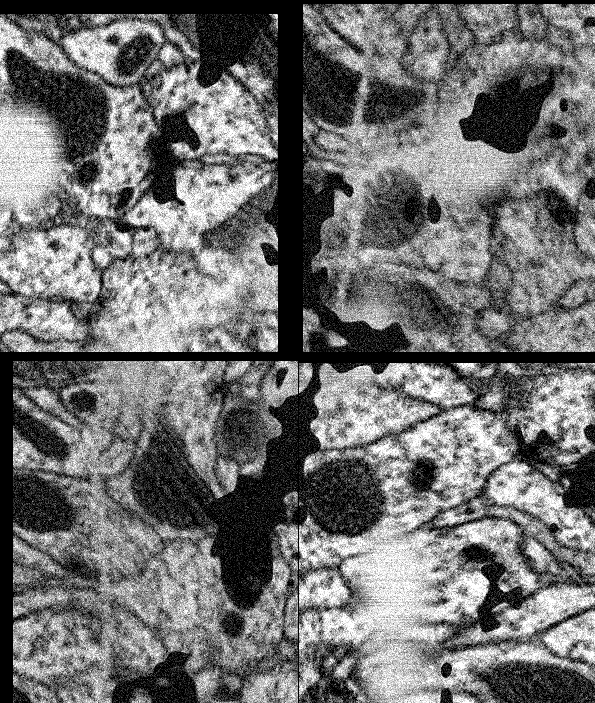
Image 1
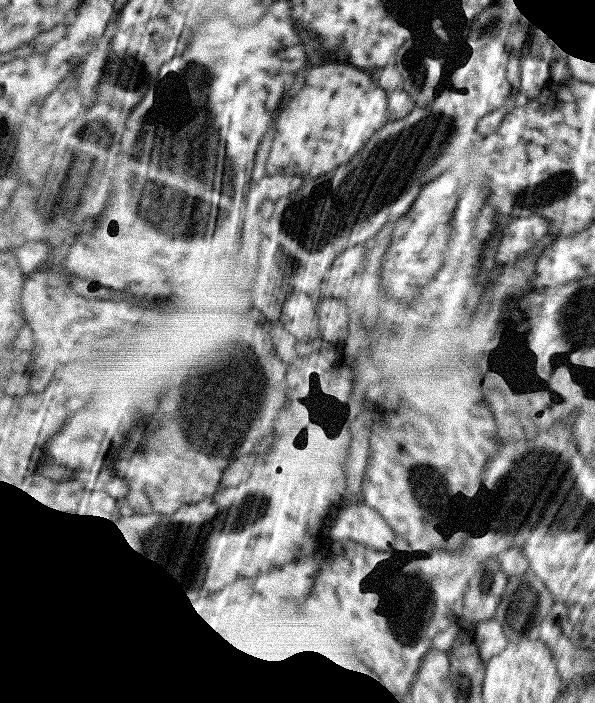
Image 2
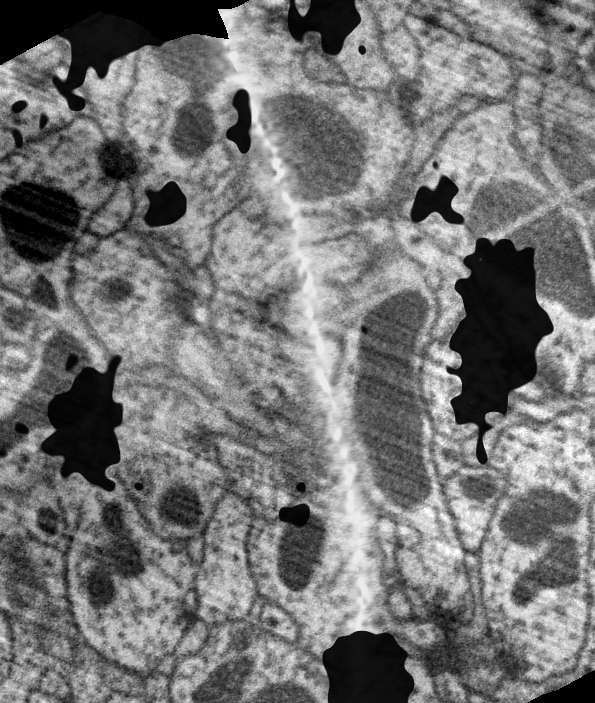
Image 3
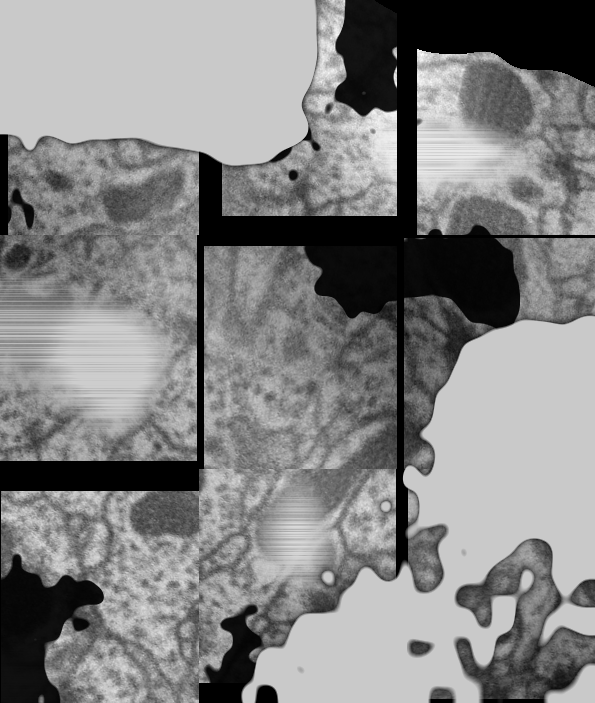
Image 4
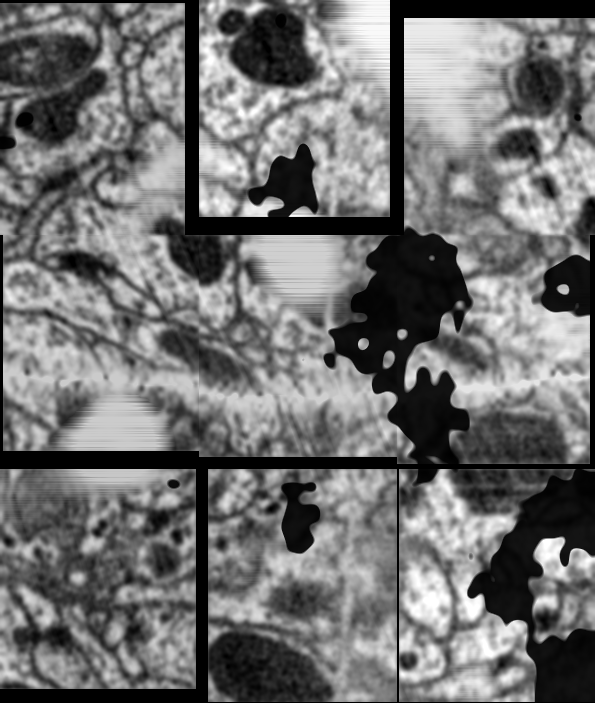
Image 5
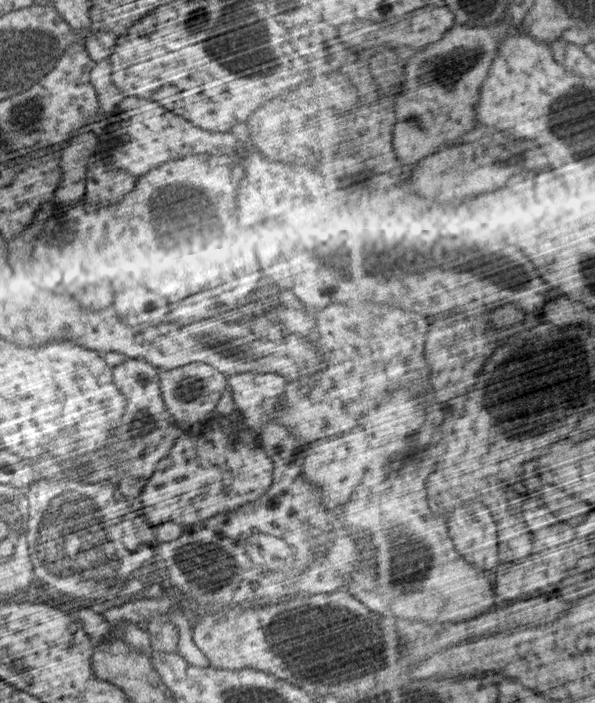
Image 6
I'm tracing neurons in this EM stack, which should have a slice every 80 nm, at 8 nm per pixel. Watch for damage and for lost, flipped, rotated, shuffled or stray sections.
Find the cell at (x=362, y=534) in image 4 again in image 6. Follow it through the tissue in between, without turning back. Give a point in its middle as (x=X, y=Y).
(x=256, y=396)

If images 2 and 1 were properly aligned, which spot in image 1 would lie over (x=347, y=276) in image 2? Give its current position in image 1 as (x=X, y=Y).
(x=359, y=21)

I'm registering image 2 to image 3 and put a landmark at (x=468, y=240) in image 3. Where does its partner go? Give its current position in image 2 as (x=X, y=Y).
(x=225, y=210)

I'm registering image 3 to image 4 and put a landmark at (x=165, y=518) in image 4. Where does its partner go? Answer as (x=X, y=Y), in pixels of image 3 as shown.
(x=300, y=549)

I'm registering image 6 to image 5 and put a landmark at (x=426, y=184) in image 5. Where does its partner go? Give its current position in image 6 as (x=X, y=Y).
(x=392, y=106)

